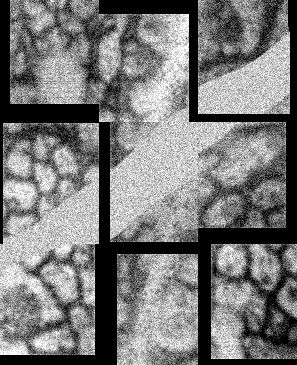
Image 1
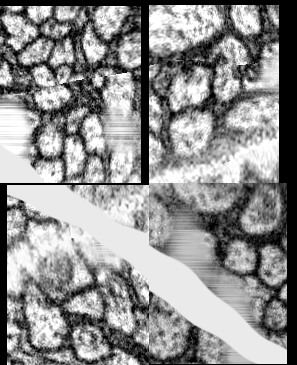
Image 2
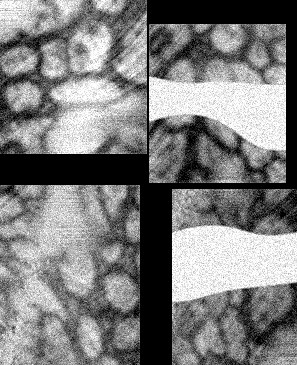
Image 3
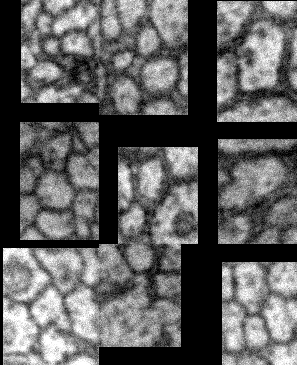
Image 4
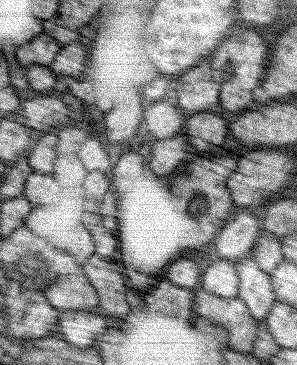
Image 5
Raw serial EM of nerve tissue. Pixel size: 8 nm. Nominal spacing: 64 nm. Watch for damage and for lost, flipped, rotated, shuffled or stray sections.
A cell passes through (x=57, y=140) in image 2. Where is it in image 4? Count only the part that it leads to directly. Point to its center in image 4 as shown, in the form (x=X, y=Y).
(x=53, y=154)

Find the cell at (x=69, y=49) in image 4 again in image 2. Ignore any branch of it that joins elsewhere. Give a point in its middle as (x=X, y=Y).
(x=42, y=74)

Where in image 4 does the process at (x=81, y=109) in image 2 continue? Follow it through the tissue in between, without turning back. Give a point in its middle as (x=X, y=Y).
(x=68, y=93)

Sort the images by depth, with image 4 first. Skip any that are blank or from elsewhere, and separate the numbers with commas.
4, 3, 5, 1, 2

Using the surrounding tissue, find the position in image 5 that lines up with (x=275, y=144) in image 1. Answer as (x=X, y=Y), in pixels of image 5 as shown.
(x=287, y=167)

